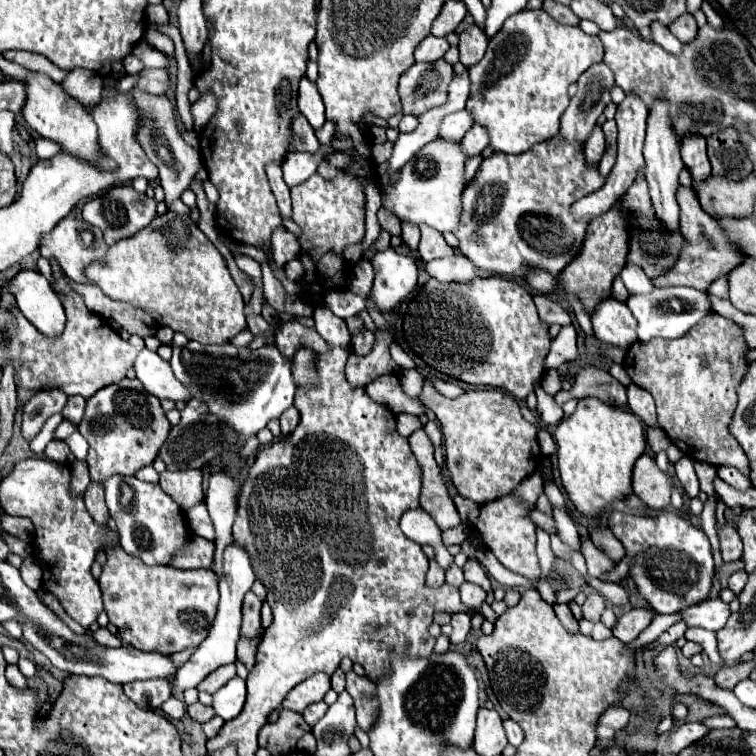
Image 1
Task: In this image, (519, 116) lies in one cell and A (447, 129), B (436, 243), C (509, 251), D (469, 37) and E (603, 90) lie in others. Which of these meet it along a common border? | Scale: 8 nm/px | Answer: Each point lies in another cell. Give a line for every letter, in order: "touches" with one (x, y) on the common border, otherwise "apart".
A: touches (471, 114)
B: apart
C: touches (528, 149)
D: touches (483, 55)
E: touches (561, 115)

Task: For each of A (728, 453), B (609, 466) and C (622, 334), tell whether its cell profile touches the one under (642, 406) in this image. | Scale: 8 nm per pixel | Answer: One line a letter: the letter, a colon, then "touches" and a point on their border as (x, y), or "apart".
A: touches (653, 399)
B: touches (636, 416)
C: apart

